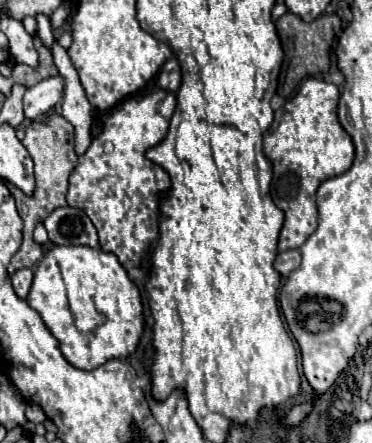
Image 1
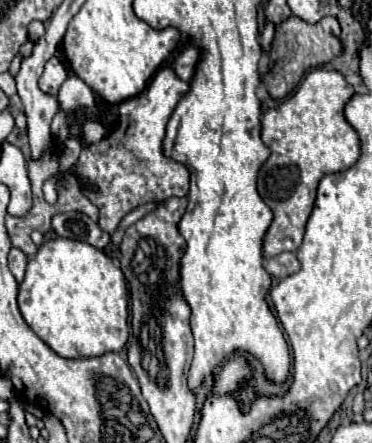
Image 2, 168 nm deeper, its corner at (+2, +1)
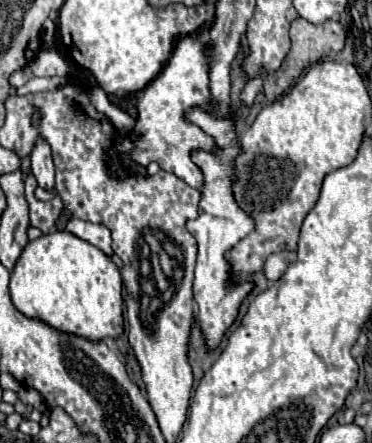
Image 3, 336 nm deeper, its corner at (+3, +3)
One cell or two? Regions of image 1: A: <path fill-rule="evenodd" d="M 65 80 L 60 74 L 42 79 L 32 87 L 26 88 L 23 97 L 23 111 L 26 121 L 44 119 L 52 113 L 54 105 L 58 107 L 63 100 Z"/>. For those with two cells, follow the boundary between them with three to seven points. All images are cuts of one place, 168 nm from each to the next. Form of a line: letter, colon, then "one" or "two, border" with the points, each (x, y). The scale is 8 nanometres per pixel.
A: one

